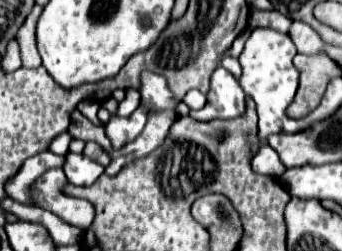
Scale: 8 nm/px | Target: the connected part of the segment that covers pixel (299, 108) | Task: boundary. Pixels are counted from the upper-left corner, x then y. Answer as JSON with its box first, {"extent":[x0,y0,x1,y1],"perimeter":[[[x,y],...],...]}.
{"extent":[287,54,325,118],"perimeter":[[[297,54],[293,58],[293,64],[299,70],[301,80],[299,80],[297,96],[295,96],[293,104],[289,106],[287,114],[291,118],[301,118],[301,116],[309,114],[311,110],[315,110],[317,104],[323,98],[323,92],[325,92],[325,62],[313,62],[313,56]]]}

